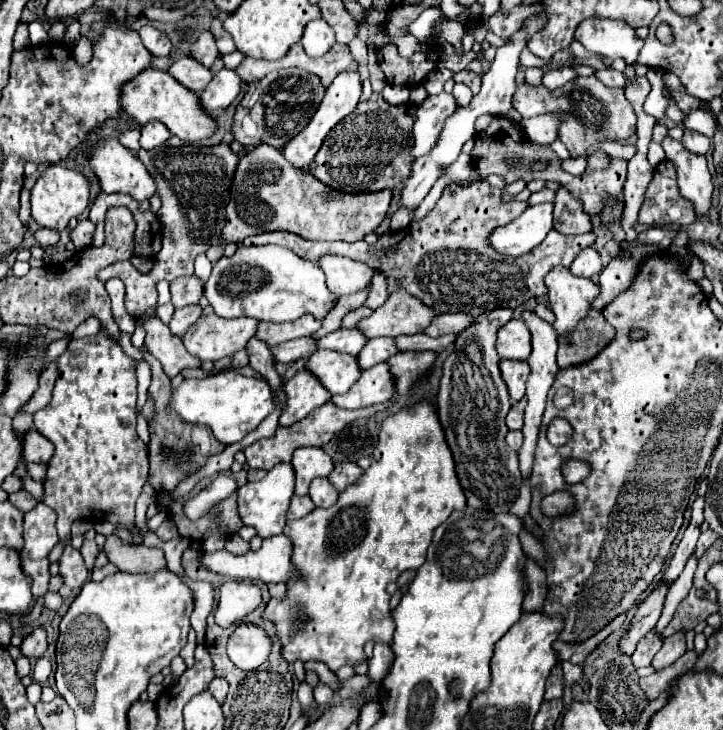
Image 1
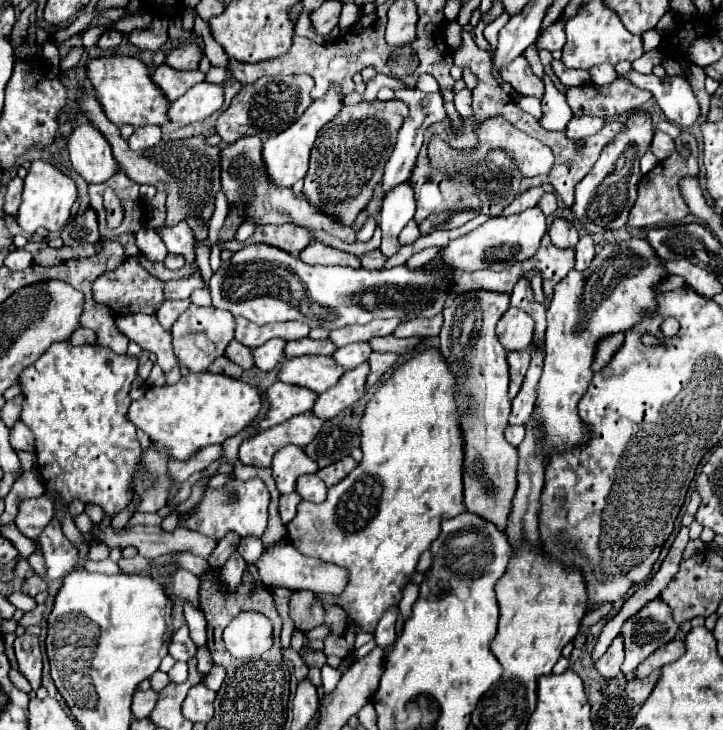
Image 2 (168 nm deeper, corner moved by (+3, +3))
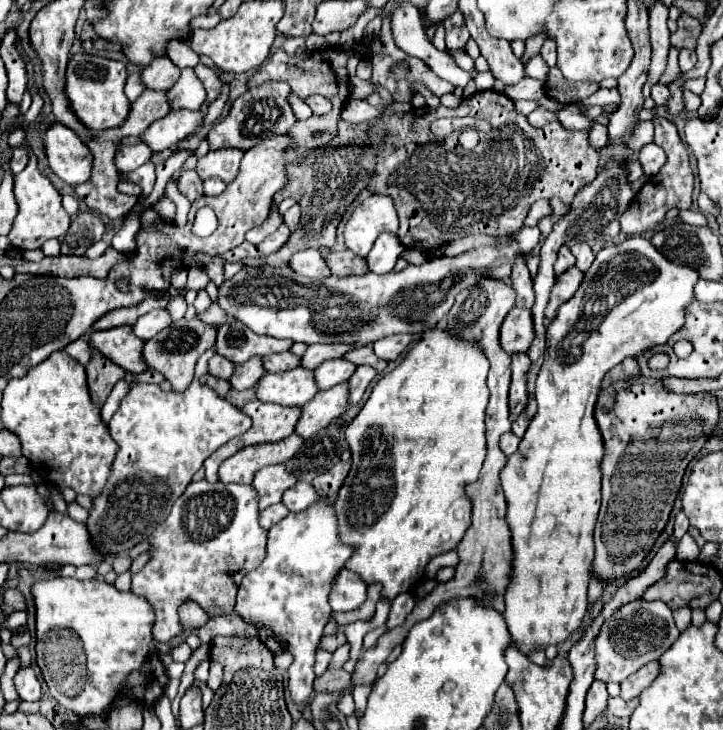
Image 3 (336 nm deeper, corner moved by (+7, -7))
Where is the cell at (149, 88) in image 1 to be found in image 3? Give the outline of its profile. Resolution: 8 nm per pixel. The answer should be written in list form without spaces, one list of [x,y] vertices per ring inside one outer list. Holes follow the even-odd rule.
[[[74,53],[66,67],[64,91],[78,121],[84,123],[84,127],[88,127],[90,131],[104,131],[122,125],[130,111],[130,103],[124,95],[124,83],[126,83],[124,63],[90,53]]]

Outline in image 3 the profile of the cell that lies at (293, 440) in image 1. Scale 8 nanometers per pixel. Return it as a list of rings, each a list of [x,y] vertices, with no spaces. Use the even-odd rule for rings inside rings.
[[[290,435],[278,443],[266,443],[266,445],[252,445],[236,455],[228,457],[222,467],[218,469],[218,477],[222,483],[246,483],[250,485],[254,479],[254,473],[266,465],[286,463],[290,455],[294,455],[302,445],[302,437]]]

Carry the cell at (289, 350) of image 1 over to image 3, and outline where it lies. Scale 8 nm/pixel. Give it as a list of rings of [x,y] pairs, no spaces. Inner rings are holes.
[[[252,357],[252,359],[248,359],[246,363],[236,365],[234,375],[232,375],[232,379],[230,379],[228,383],[230,383],[232,389],[244,391],[244,389],[248,389],[248,387],[254,387],[254,385],[260,381],[262,375],[264,375],[262,359],[260,359],[260,357]]]

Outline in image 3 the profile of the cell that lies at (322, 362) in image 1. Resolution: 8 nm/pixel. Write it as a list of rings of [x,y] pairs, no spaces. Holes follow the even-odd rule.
[[[304,367],[284,373],[266,373],[256,383],[258,401],[278,403],[284,407],[302,407],[314,397],[314,393],[318,393],[314,373]]]

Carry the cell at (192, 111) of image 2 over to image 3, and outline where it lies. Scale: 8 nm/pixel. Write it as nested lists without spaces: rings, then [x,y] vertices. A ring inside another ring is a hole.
[[[176,111],[176,113],[168,113],[166,117],[158,119],[156,123],[152,123],[144,135],[142,141],[148,143],[148,147],[152,151],[164,151],[170,149],[172,145],[180,143],[186,135],[190,135],[198,123],[202,121],[204,113],[200,111]]]

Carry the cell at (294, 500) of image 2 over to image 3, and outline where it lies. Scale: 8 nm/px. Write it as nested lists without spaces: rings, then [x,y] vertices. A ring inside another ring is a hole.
[[[276,503],[276,505],[270,505],[268,509],[264,509],[260,513],[260,525],[264,529],[270,529],[274,523],[278,523],[280,519],[284,519],[288,515],[288,509],[282,507],[282,503]]]

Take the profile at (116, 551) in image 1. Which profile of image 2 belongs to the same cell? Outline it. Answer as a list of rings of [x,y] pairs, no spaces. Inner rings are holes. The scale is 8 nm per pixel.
[[[184,569],[174,571],[174,579],[170,579],[170,585],[174,589],[174,595],[178,595],[180,599],[190,601],[194,607],[198,607],[198,587],[200,587],[200,579]]]

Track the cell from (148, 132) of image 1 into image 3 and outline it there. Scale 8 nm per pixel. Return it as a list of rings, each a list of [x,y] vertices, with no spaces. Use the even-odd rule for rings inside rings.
[[[140,141],[136,145],[122,145],[114,155],[114,163],[120,173],[130,173],[140,165],[144,165],[146,161],[150,161],[150,157],[152,157],[152,151],[148,149],[146,143]]]

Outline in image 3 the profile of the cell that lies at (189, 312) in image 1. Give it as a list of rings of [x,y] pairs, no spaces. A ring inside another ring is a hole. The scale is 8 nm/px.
[[[156,309],[156,311],[150,311],[146,315],[142,315],[134,325],[132,325],[132,331],[140,337],[140,339],[152,339],[156,333],[160,333],[162,329],[166,329],[170,325],[170,315],[166,309]]]

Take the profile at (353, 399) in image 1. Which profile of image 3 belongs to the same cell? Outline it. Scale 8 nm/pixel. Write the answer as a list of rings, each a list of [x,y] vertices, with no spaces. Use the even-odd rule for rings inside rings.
[[[348,383],[318,391],[312,401],[302,407],[302,415],[296,423],[294,433],[302,439],[310,439],[316,431],[324,429],[332,419],[340,417],[348,407]]]

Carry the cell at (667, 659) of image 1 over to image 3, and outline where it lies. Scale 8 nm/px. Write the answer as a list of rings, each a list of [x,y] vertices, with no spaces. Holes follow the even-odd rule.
[[[652,661],[652,663],[648,663],[646,667],[638,669],[634,675],[626,677],[626,679],[620,683],[620,687],[622,687],[620,697],[626,699],[626,701],[638,697],[638,695],[658,677],[658,673],[660,673],[660,665],[658,665],[656,661]]]

